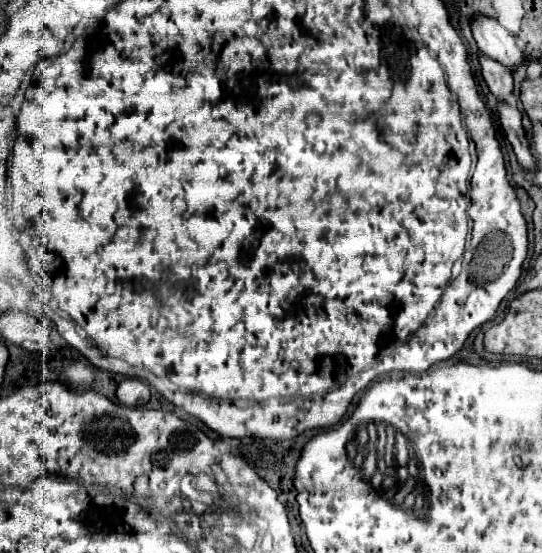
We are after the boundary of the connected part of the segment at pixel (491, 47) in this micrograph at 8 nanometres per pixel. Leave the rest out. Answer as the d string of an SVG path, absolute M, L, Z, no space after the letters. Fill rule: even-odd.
M475 18L473 36L477 40L479 52L501 62L503 66L513 68L523 62L523 52L515 38L495 18Z

